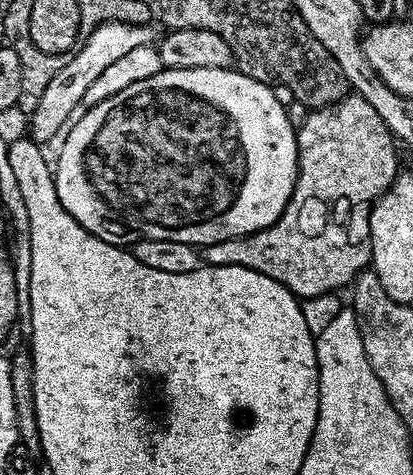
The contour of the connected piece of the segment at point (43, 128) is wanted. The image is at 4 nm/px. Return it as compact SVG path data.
M111 20L106 24L100 24L93 32L87 33L84 43L63 61L65 64L61 68L59 65L53 71L46 90L42 90L38 110L30 113L31 139L45 142L44 140L54 139L56 135L59 137L65 131L69 121L77 115L76 107L84 104L86 90L90 90L91 84L98 79L98 74L102 74L102 70L107 70L111 64L118 62L118 58L123 58L130 50L152 44L157 39L158 32L155 32L152 27L151 23L123 24Z

